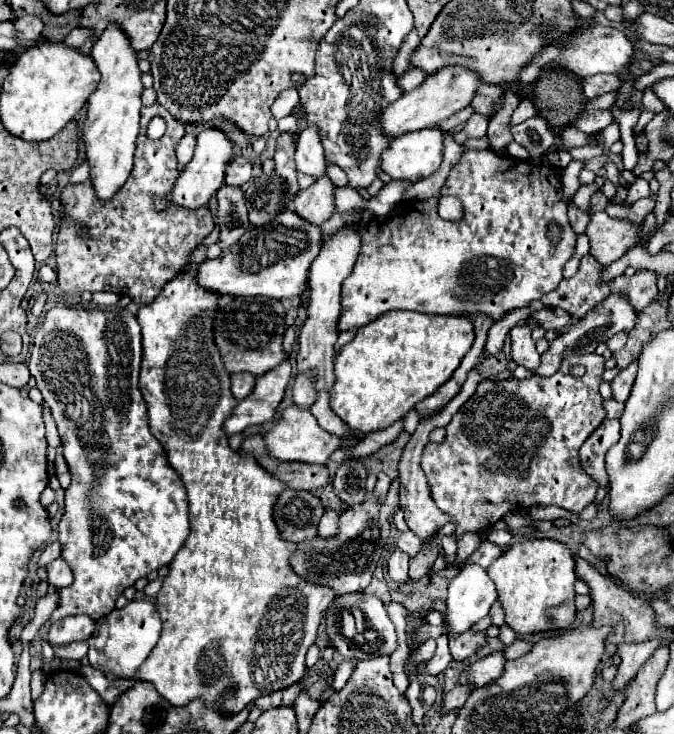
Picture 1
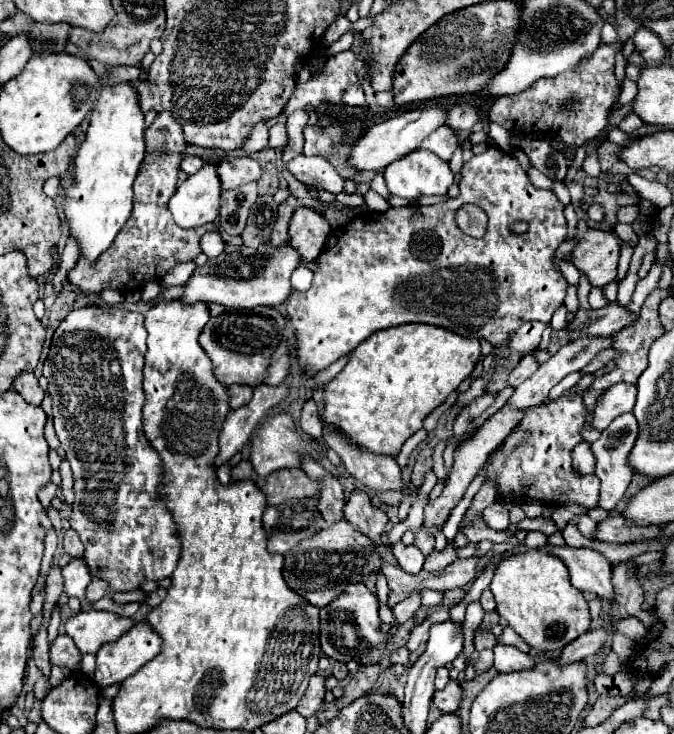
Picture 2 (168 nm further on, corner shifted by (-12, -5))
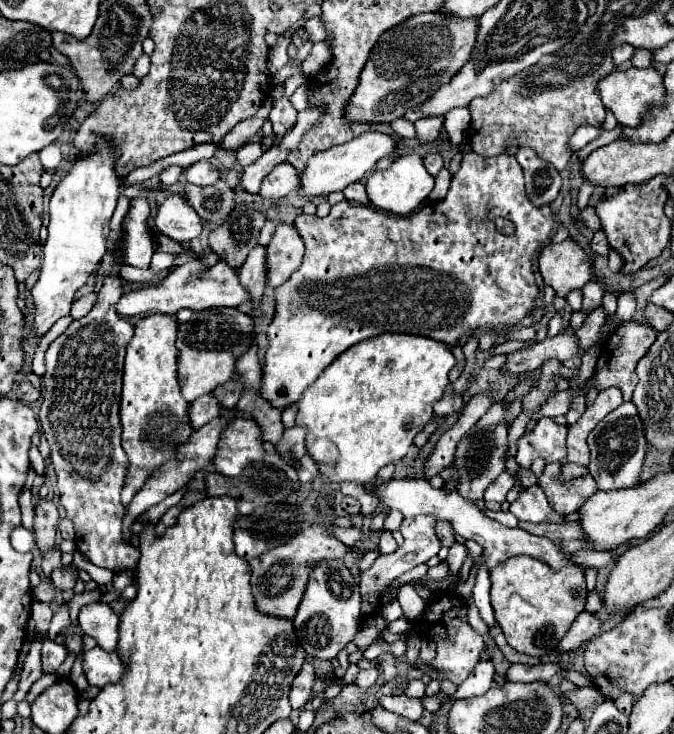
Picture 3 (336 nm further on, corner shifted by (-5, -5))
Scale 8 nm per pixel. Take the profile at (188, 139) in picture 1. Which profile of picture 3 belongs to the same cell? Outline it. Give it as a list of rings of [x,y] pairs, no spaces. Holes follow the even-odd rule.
[[[167,167],[167,169],[159,175],[159,179],[161,179],[163,185],[173,185],[173,183],[177,183],[177,181],[181,179],[181,175],[183,175],[183,169],[181,169],[181,167]]]

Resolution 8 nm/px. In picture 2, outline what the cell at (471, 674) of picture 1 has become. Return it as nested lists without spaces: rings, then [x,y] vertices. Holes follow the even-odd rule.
[[[448,681],[448,685],[442,691],[434,691],[434,705],[442,713],[452,713],[462,703],[462,687],[456,681]]]

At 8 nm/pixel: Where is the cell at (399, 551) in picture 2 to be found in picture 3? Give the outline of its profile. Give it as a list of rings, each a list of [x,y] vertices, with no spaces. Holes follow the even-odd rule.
[[[385,531],[379,539],[379,553],[385,555],[385,553],[393,553],[393,551],[397,551],[397,543],[395,543],[391,531]]]

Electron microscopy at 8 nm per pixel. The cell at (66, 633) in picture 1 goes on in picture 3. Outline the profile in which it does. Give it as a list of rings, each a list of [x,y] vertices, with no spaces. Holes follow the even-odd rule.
[[[91,603],[79,611],[79,627],[105,651],[117,649],[119,643],[119,617],[107,603]]]

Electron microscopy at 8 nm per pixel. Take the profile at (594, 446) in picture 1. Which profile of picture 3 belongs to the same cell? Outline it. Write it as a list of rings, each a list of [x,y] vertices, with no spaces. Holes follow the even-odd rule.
[[[631,403],[619,405],[615,411],[611,411],[591,433],[587,439],[587,445],[591,449],[591,463],[589,473],[595,477],[597,487],[601,491],[613,491],[613,489],[627,489],[639,483],[641,465],[647,453],[647,443],[643,435],[643,427],[637,415],[637,409]]]

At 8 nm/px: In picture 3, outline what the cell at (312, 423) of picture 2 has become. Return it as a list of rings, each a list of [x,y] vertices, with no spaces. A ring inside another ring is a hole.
[[[291,427],[285,431],[283,439],[281,439],[281,447],[277,447],[277,451],[289,461],[289,451],[301,459],[305,455],[305,437],[307,437],[307,427]]]

